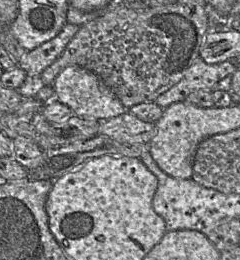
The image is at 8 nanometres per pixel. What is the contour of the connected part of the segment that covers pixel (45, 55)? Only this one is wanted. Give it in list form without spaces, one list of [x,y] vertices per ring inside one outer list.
[[[66,23],[61,32],[33,50],[25,52],[18,66],[26,72],[24,83],[17,89],[23,97],[35,97],[45,85],[42,72],[50,66],[65,50],[77,34],[80,26]]]

